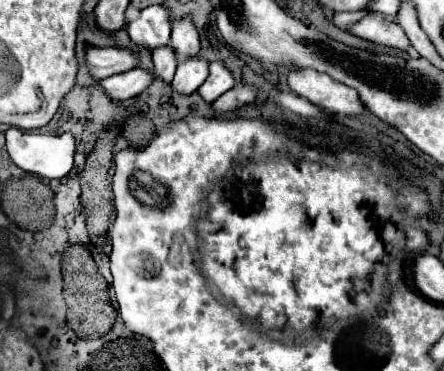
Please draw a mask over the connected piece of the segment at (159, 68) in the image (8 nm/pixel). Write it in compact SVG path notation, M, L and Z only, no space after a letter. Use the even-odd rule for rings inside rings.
M163 46L153 50L153 74L157 80L163 80L165 84L171 82L177 68L177 56L173 54L171 46Z

